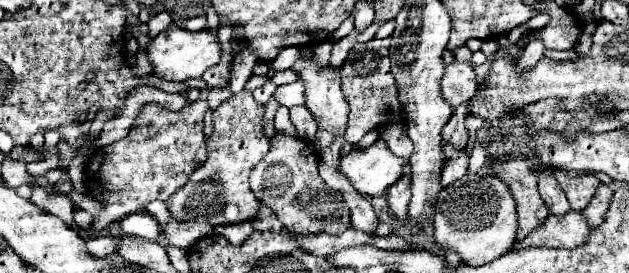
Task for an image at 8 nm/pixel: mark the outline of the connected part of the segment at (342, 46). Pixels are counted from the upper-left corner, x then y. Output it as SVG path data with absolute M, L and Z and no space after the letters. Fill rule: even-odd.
M353 29L348 37L340 39L338 43L334 43L334 47L332 47L332 57L330 57L330 65L334 65L334 69L340 69L340 67L344 65L344 61L346 61L346 55L348 55L350 47L352 47L354 43L367 42L373 37L374 36L366 36L366 29L361 34Z

